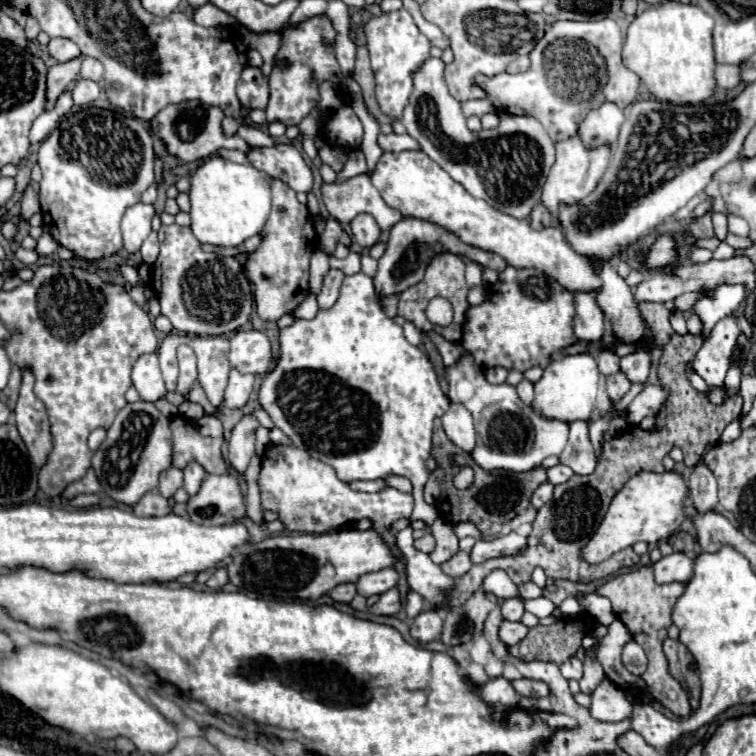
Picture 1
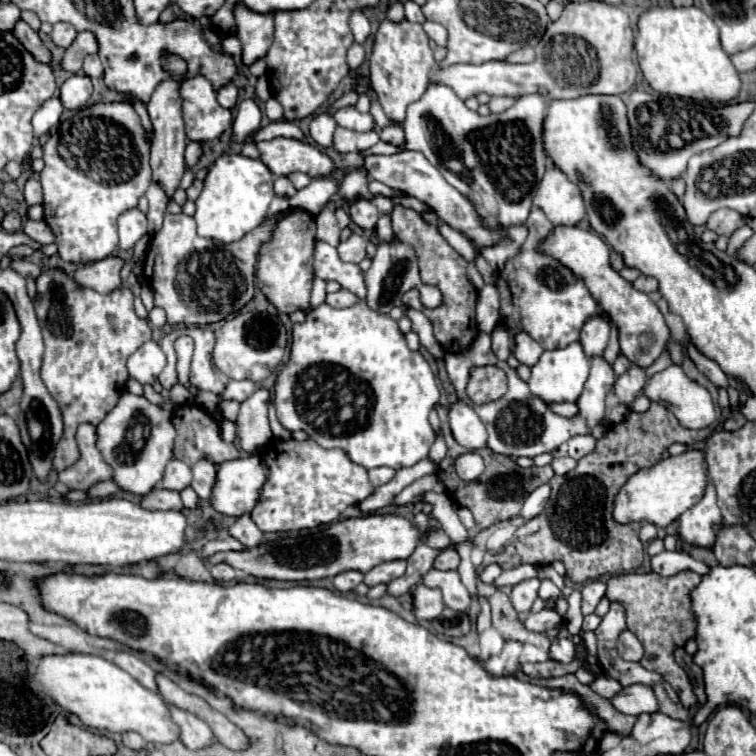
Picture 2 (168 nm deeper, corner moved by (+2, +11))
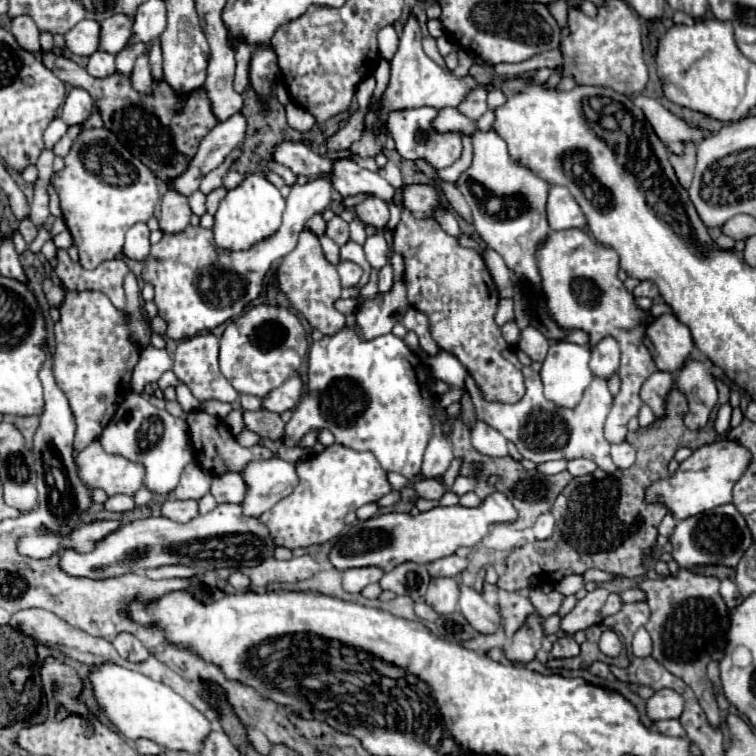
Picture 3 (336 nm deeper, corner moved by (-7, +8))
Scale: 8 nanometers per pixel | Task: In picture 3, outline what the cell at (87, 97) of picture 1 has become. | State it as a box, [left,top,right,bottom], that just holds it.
[59,87,93,125]

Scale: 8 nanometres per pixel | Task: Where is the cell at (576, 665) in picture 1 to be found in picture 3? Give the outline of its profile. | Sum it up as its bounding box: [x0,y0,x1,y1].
[551,635,579,657]

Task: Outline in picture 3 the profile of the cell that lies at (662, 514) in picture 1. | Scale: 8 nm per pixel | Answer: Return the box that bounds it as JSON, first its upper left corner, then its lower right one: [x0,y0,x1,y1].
[647,439,751,519]

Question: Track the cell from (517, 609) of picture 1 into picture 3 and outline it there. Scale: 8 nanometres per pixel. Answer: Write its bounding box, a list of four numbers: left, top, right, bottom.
[531,591,565,617]

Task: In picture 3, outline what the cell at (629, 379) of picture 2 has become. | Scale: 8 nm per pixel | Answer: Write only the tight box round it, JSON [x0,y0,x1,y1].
[641,371,675,419]

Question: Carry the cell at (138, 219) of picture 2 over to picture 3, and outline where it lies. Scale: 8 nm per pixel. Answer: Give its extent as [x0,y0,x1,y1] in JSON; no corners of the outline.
[123,223,149,261]

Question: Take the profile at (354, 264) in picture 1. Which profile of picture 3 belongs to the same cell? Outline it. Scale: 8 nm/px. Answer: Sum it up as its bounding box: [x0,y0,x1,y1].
[341,241,371,289]

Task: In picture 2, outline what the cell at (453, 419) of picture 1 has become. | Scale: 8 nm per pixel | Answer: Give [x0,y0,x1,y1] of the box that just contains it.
[448,400,486,450]

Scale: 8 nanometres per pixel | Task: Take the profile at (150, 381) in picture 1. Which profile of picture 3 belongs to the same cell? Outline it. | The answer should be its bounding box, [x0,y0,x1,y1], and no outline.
[131,347,171,393]

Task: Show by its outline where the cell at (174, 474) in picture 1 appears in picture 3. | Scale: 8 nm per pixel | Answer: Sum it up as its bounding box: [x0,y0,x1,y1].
[173,463,213,501]

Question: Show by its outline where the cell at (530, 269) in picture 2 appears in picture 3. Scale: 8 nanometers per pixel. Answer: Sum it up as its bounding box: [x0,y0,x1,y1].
[525,229,657,443]

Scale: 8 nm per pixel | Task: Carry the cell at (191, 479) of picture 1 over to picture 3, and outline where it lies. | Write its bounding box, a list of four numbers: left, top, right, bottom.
[211,473,247,503]

